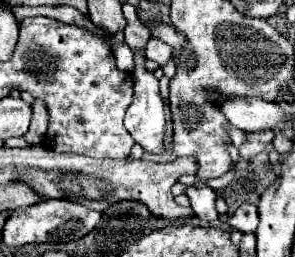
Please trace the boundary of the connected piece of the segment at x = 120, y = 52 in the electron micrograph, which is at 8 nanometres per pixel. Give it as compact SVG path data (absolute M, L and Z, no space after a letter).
M123 42L123 44L113 44L113 54L115 54L115 58L117 58L119 70L131 72L131 68L135 68L133 52L131 52L131 48L129 48L125 42Z

